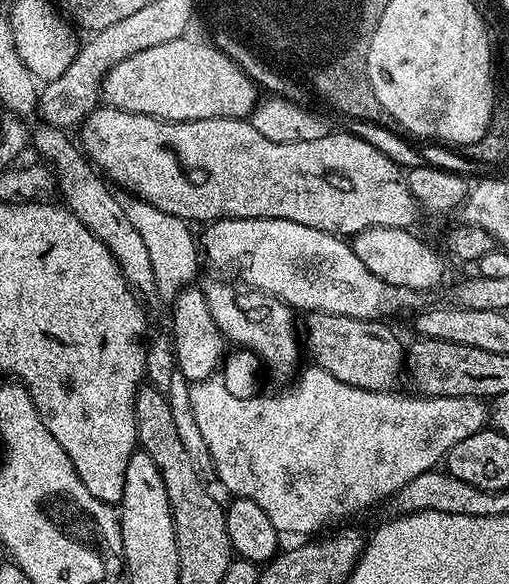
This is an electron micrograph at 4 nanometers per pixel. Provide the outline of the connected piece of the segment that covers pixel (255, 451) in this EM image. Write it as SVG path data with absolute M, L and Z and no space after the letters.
M235 350L224 359L219 371L190 385L189 400L217 465L217 479L236 497L255 500L280 534L296 532L303 538L342 516L381 503L386 496L394 497L405 482L432 471L454 444L489 424L488 405L477 396L420 398L415 394L398 396L395 390L361 390L333 378L324 368L311 367L304 367L294 377L295 388L276 396L258 396L255 391L259 388L261 361L253 352Z

